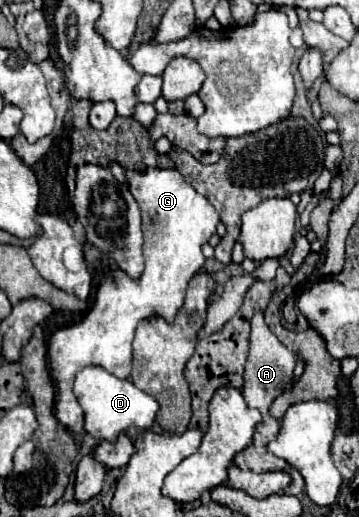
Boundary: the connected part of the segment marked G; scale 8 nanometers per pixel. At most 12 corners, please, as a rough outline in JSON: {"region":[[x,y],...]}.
{"region":[[175,169],[127,171],[145,271],[119,269],[49,341],[55,415],[83,433],[75,375],[129,377],[139,321],[175,317],[221,221]]}

